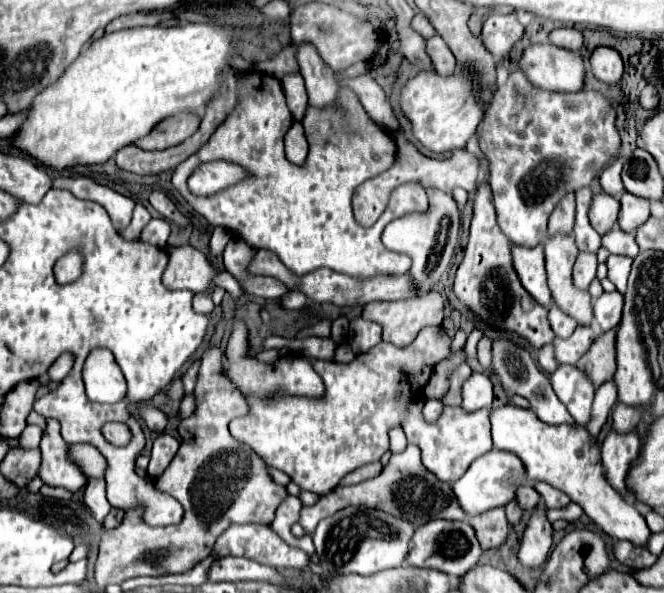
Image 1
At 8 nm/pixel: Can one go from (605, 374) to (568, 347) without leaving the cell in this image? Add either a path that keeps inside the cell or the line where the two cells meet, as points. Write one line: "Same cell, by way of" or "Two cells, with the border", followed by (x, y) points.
Two cells, with the border (577, 365), (578, 360), (587, 352), (587, 349), (590, 349), (598, 332)

